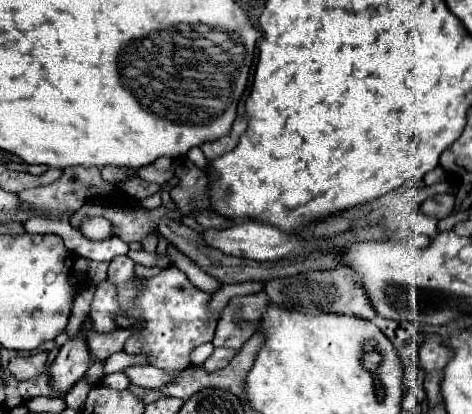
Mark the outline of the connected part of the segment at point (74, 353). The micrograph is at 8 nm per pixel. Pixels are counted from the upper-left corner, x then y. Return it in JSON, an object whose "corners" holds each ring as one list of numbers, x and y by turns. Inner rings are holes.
{"corners":[[81,332,79,338,67,340,67,344,59,350,55,362,49,368,51,390,55,390,53,398,65,398,65,394,79,380,83,380,89,364,91,364,91,356,87,350,85,334]]}

